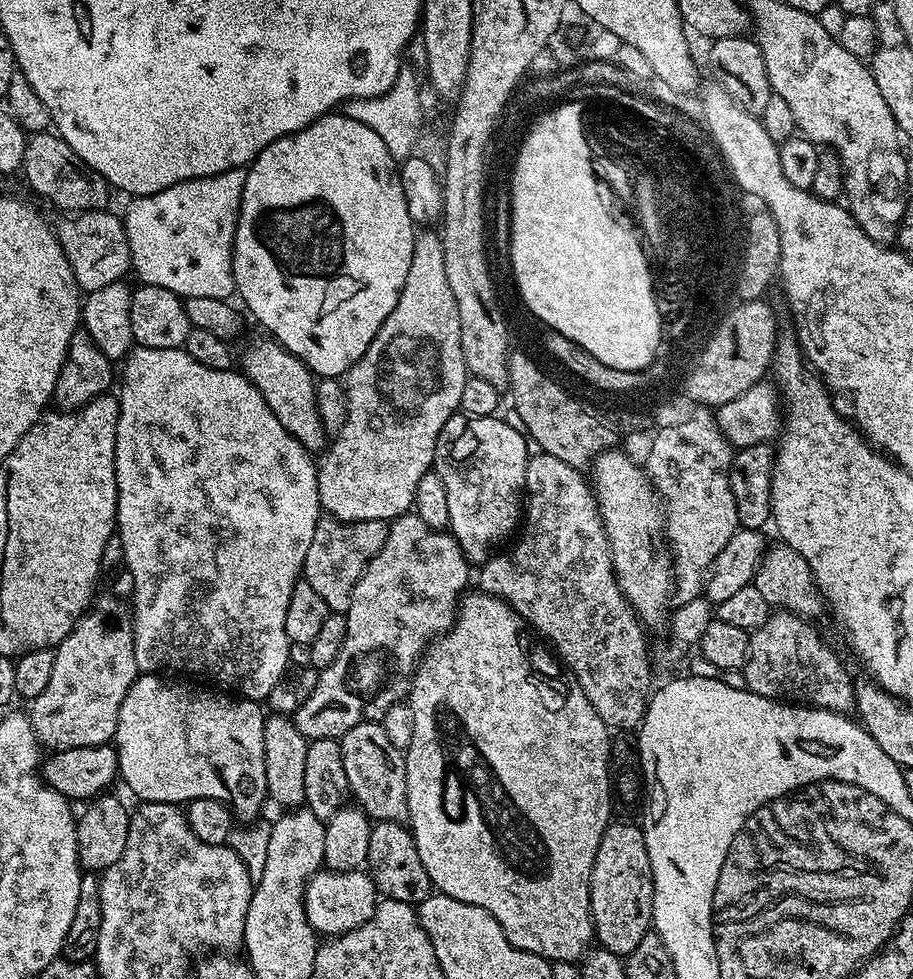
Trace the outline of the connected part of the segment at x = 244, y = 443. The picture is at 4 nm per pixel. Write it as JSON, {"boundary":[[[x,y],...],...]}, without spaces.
{"boundary":[[[139,346],[133,347],[132,351],[128,353],[122,367],[124,367],[124,373],[121,376],[119,373],[118,376],[120,413],[118,414],[118,434],[116,435],[116,449],[114,450],[116,532],[118,533],[118,544],[120,540],[120,552],[124,555],[124,564],[128,567],[129,574],[132,575],[130,615],[132,618],[132,633],[134,634],[134,662],[136,663],[137,673],[164,674],[169,672],[180,674],[176,672],[185,672],[188,676],[197,676],[198,679],[205,680],[205,682],[200,681],[205,685],[215,686],[220,690],[231,690],[237,697],[243,697],[245,700],[267,701],[270,690],[274,690],[274,686],[278,686],[285,679],[284,671],[289,671],[290,668],[288,663],[288,645],[290,641],[286,634],[286,606],[290,606],[290,594],[294,590],[297,580],[301,579],[304,570],[306,550],[310,550],[310,542],[314,539],[314,530],[322,519],[322,509],[318,498],[318,478],[316,477],[317,461],[314,459],[313,453],[307,452],[302,446],[302,442],[298,442],[298,438],[294,438],[289,434],[286,426],[282,426],[282,422],[278,422],[278,418],[274,418],[274,410],[270,410],[270,406],[266,406],[266,398],[262,398],[260,391],[249,382],[247,376],[239,371],[210,370],[210,366],[202,366],[202,362],[194,362],[194,358],[190,358],[190,354],[185,352],[183,348],[158,350],[157,348],[142,348]]]}

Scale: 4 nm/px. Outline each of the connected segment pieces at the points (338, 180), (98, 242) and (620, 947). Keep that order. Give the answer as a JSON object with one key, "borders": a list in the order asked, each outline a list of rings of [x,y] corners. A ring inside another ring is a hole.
{"borders":[[[[319,116],[310,126],[270,142],[270,146],[262,149],[256,159],[247,165],[246,186],[242,190],[238,226],[232,247],[236,292],[244,299],[245,306],[252,311],[253,318],[265,328],[263,331],[287,352],[297,356],[313,374],[320,378],[343,377],[362,358],[362,354],[366,354],[382,322],[390,318],[390,310],[394,310],[398,294],[402,294],[402,286],[406,286],[406,274],[410,271],[410,258],[414,254],[417,231],[417,225],[412,221],[406,198],[403,196],[398,162],[390,154],[390,150],[386,150],[386,142],[382,142],[382,138],[378,138],[378,134],[370,130],[370,126],[362,126],[362,122],[354,122],[354,118],[349,116]]],[[[110,210],[99,212],[82,212],[69,215],[64,220],[55,221],[54,231],[58,242],[64,247],[66,258],[74,270],[76,285],[81,293],[87,294],[94,290],[102,290],[102,286],[119,283],[124,274],[131,269],[129,243],[123,219]]],[[[609,823],[608,829],[602,834],[602,842],[598,842],[598,854],[594,858],[594,870],[590,878],[590,910],[592,911],[592,930],[595,939],[598,941],[599,947],[604,948],[608,952],[621,958],[627,958],[634,950],[634,946],[638,946],[638,942],[642,942],[642,938],[652,928],[652,911],[654,910],[654,882],[652,881],[652,871],[650,870],[650,858],[646,854],[646,842],[644,841],[644,833],[639,827],[636,828],[632,824],[616,824]]]]}

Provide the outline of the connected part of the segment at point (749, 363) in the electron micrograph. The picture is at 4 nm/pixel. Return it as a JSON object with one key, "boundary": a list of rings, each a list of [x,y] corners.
{"boundary":[[[767,299],[741,302],[731,311],[731,316],[720,328],[719,335],[712,340],[711,347],[704,353],[696,375],[691,378],[691,403],[715,410],[720,405],[746,394],[750,386],[761,383],[769,375],[776,352],[776,316],[767,304]]]}

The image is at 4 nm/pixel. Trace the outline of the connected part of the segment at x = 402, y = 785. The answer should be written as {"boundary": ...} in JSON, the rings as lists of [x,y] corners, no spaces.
{"boundary":[[[383,723],[359,724],[339,737],[342,766],[346,769],[346,782],[350,796],[369,821],[408,824],[408,799],[406,798],[405,749],[394,746],[386,735]]]}

